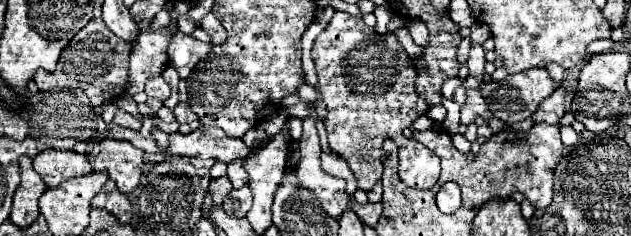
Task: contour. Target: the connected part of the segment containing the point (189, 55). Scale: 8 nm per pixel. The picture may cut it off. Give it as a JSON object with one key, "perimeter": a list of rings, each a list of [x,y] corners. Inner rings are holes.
{"perimeter":[[[177,33],[171,43],[169,43],[169,61],[171,65],[177,67],[179,71],[179,77],[181,79],[187,79],[189,73],[193,71],[193,67],[203,59],[207,57],[207,53],[213,49],[215,45],[209,41],[209,43],[203,43],[199,39],[195,39],[193,35],[185,35],[185,33]]]}

